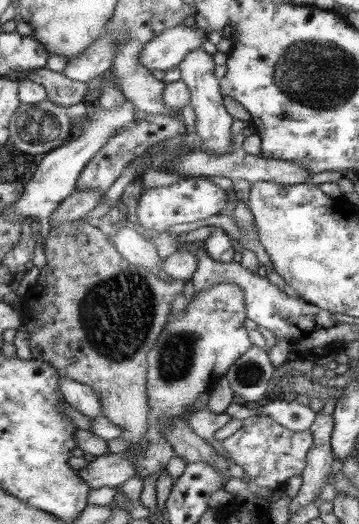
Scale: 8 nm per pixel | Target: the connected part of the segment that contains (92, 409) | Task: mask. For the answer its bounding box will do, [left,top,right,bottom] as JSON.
[60,378,103,418]

